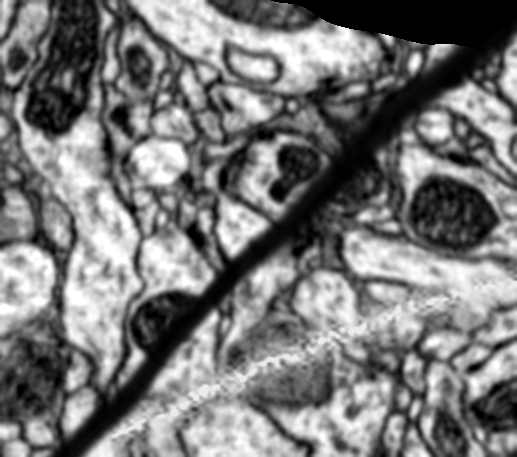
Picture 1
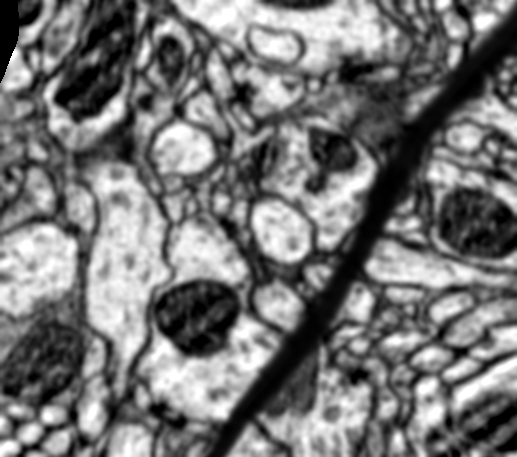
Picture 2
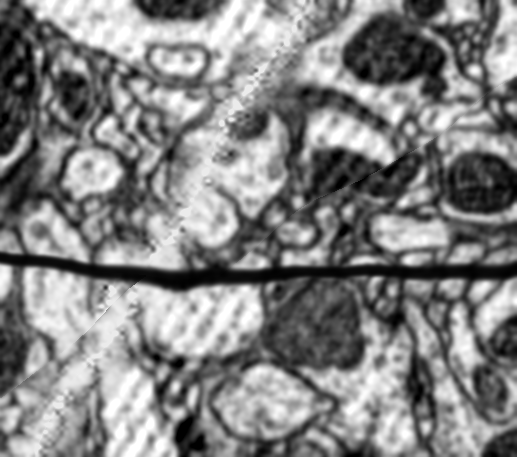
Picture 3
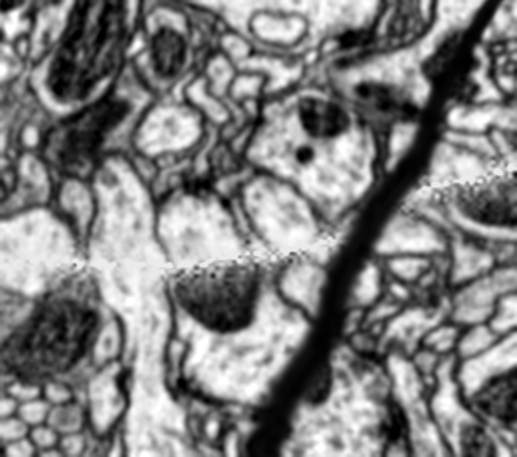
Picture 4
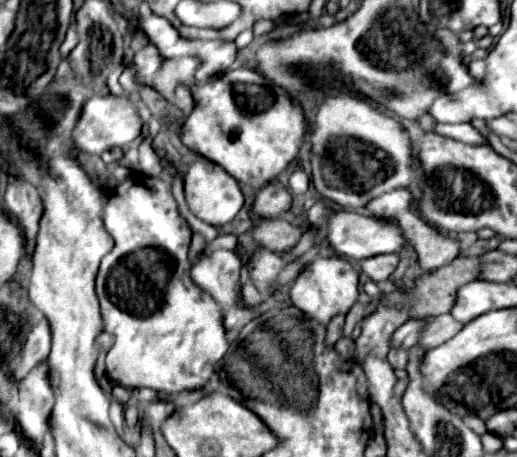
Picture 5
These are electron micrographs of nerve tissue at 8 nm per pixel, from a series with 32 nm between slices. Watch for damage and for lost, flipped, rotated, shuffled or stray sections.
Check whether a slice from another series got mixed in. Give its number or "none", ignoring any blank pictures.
none

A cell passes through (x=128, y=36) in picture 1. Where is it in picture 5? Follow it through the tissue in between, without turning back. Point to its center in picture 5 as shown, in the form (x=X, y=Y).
(x=100, y=49)

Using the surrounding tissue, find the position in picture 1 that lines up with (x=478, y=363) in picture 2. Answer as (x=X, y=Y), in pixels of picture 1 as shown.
(x=481, y=348)

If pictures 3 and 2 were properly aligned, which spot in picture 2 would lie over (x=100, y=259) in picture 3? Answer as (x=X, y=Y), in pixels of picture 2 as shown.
(x=176, y=235)

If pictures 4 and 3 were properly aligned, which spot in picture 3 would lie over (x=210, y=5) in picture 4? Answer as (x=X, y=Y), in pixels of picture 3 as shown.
(x=105, y=46)

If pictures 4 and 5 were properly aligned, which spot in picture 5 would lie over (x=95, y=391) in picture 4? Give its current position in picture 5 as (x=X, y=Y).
(x=27, y=390)

